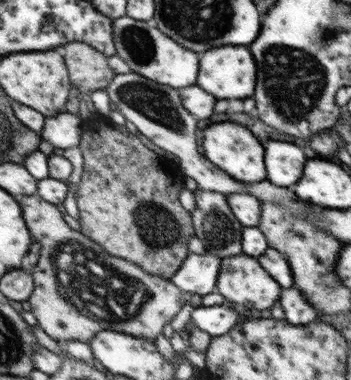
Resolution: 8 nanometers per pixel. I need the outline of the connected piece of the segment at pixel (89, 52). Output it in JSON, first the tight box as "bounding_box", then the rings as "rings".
{"bounding_box":[61,42,116,91],"rings":[[[72,42],[61,51],[70,83],[80,91],[106,90],[116,76],[108,67],[108,58],[82,42]]]}

